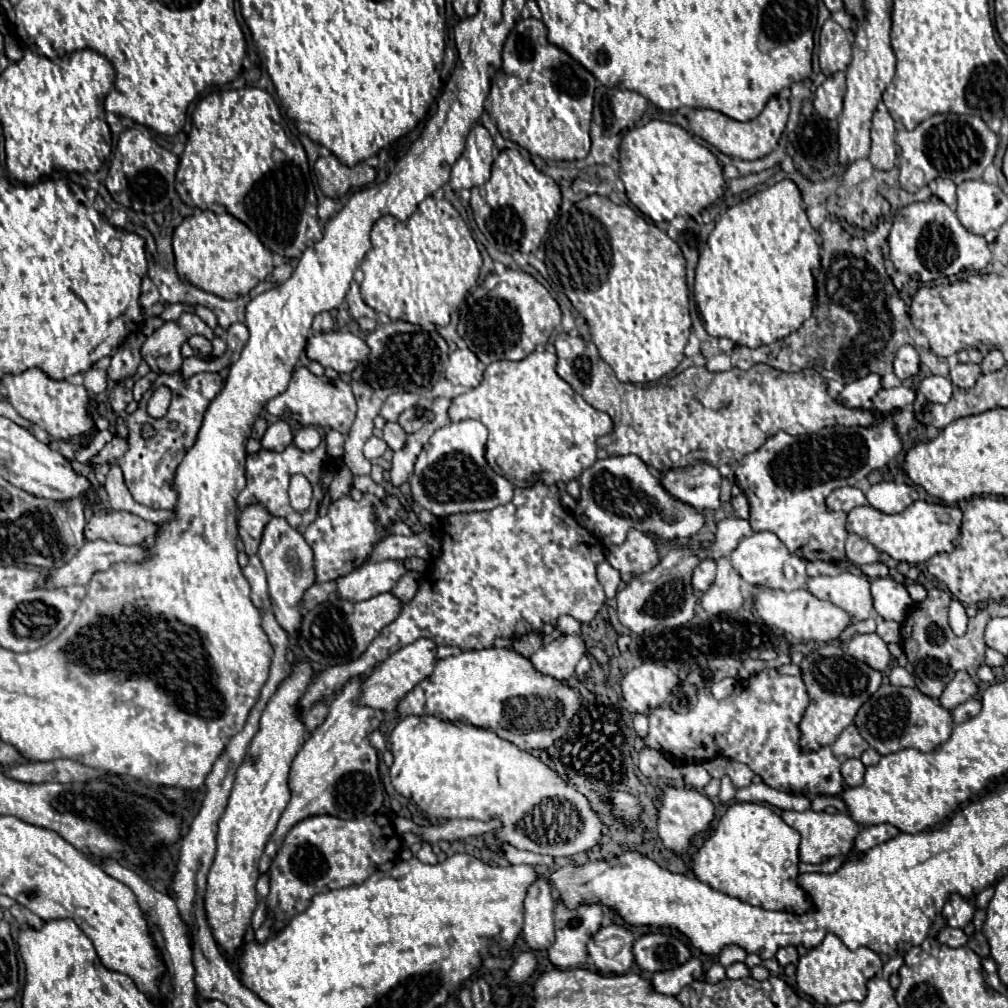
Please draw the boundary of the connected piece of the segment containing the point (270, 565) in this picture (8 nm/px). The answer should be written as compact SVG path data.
M272 517L268 525L264 527L264 535L260 541L258 557L266 569L268 575L268 591L272 599L272 613L276 621L290 633L296 635L296 627L300 627L300 595L314 583L314 571L312 571L312 549L304 541L304 537L288 525L284 517Z

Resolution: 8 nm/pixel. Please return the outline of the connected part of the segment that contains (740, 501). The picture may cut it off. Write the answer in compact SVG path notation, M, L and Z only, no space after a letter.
M738 495L738 497L732 497L732 507L734 507L734 511L736 511L736 515L738 517L742 517L742 519L748 519L748 511L750 511L750 507L748 507L748 501L746 501L746 497L744 495Z

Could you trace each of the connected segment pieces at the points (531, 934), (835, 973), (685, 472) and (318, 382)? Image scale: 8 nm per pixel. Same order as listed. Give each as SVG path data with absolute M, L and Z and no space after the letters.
M538 879L524 901L522 937L532 951L544 951L554 943L554 895L546 879Z
M828 933L818 947L800 957L796 981L798 989L810 995L814 1001L822 1005L840 1005L844 1001L862 1001L866 997L866 983L870 977L868 969L882 969L882 961L872 949L860 947L850 951L834 933Z
M696 463L684 469L672 469L664 473L664 487L680 501L696 509L716 509L720 505L720 481L722 475L708 463Z
M298 367L292 373L288 389L284 393L280 393L278 397L274 397L272 401L268 401L266 411L270 415L276 415L282 421L286 421L294 431L298 427L306 427L306 425L320 425L322 429L336 429L342 435L348 435L348 431L354 423L354 417L356 417L356 399L352 395L352 389L348 387L348 383L344 383L340 379L328 379L326 375L316 377L306 367Z

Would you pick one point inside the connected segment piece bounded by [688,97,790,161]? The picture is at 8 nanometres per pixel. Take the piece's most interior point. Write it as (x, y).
(751, 140)

